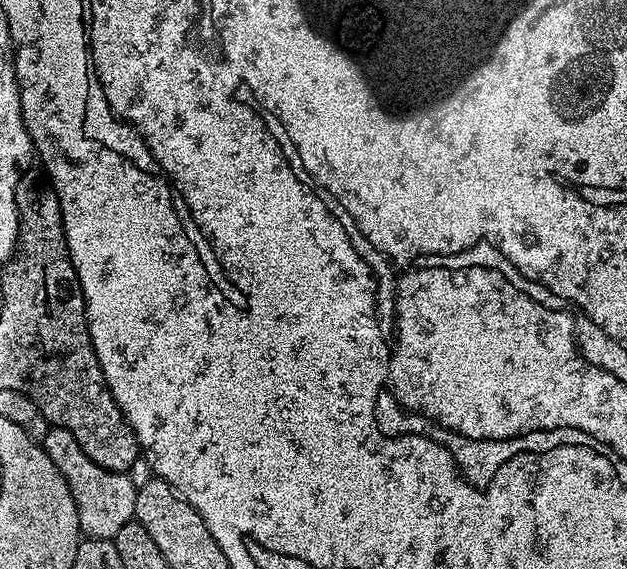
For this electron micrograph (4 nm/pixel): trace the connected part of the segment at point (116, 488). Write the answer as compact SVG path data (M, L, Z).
M50 426L40 443L43 452L56 464L60 476L68 484L72 492L72 500L76 500L78 513L78 529L86 538L109 538L113 540L116 532L124 528L134 517L136 508L136 492L129 473L117 474L108 468L100 468L76 444L76 436L59 426Z

